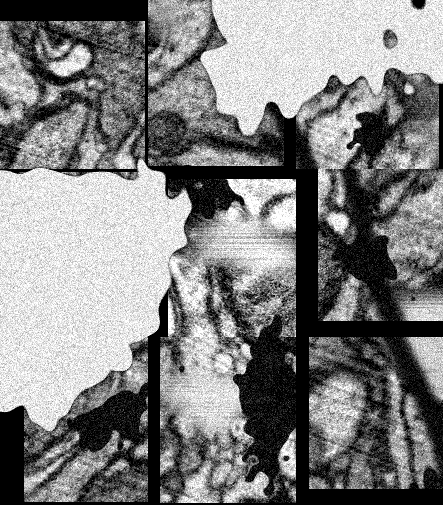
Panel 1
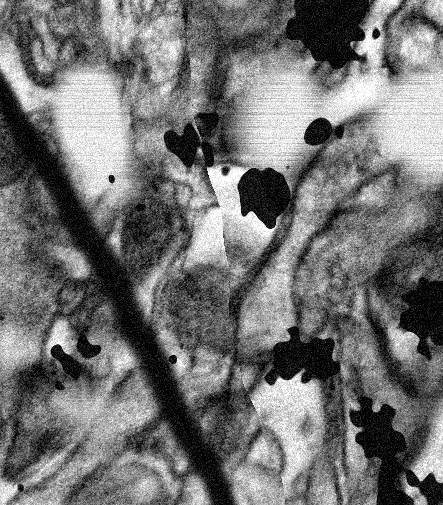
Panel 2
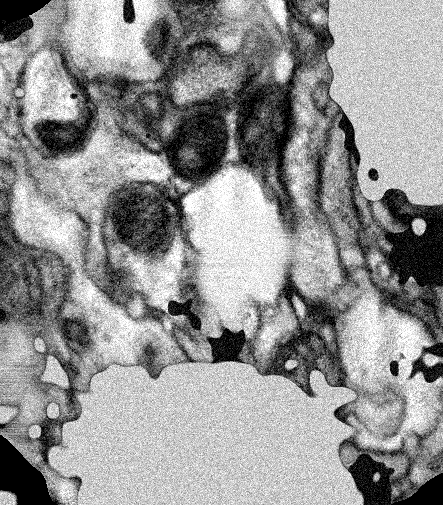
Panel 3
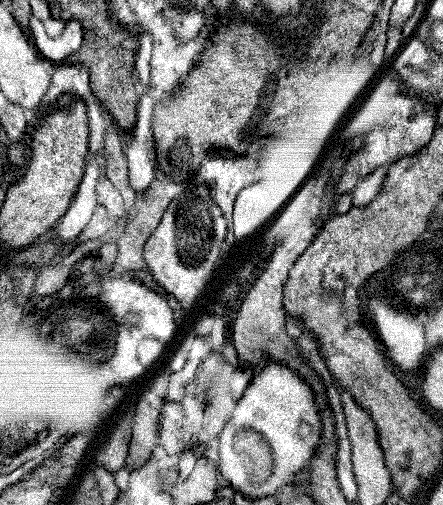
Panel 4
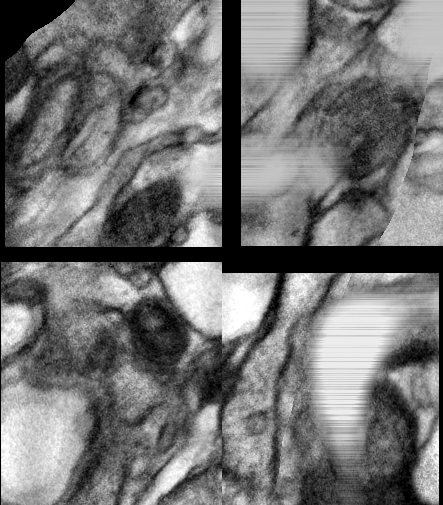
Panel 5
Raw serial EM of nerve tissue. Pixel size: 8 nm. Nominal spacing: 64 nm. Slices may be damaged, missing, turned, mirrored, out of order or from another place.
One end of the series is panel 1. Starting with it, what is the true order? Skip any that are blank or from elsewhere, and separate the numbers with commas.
1, 4, 2, 5, 3

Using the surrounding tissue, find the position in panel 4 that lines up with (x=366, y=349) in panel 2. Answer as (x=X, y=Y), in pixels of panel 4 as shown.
(x=363, y=355)

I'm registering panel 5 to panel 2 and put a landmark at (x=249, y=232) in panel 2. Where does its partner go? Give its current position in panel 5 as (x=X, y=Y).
(x=248, y=301)

